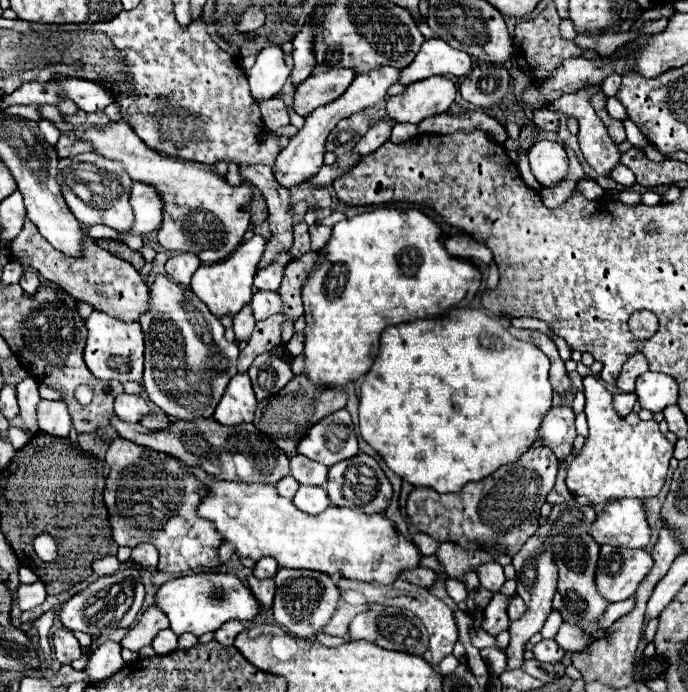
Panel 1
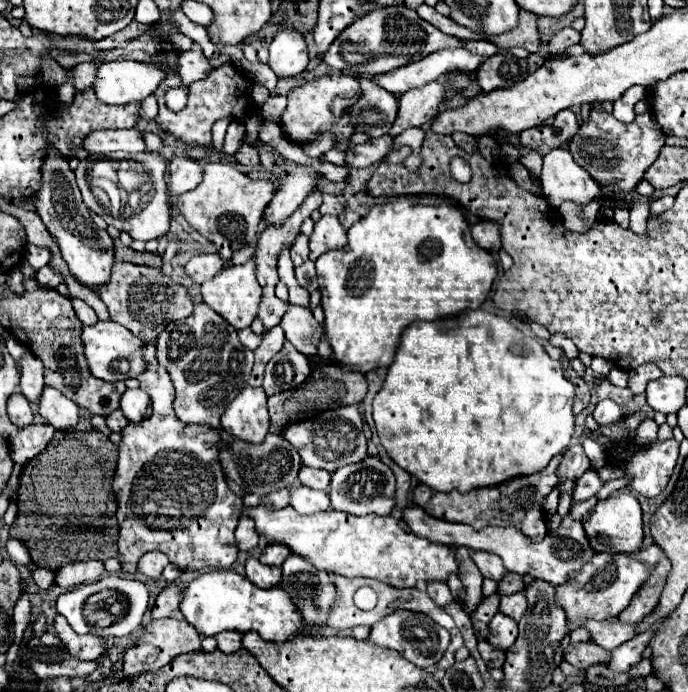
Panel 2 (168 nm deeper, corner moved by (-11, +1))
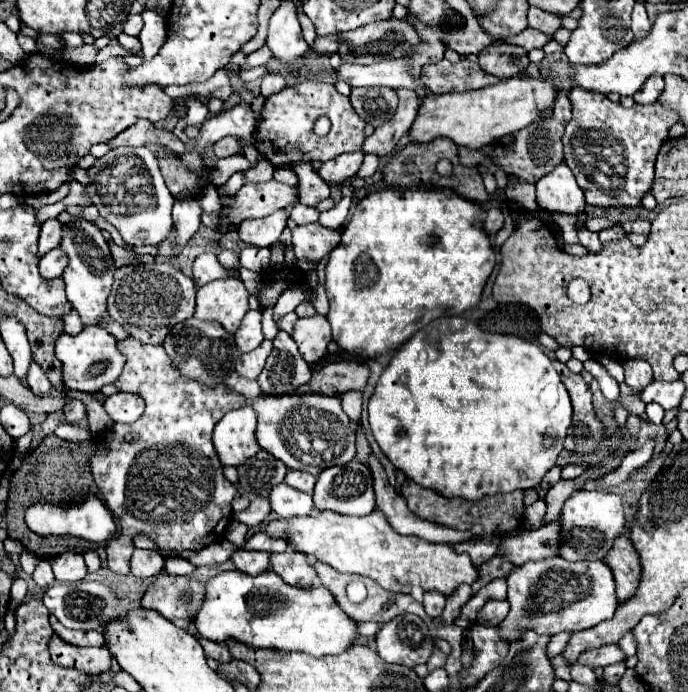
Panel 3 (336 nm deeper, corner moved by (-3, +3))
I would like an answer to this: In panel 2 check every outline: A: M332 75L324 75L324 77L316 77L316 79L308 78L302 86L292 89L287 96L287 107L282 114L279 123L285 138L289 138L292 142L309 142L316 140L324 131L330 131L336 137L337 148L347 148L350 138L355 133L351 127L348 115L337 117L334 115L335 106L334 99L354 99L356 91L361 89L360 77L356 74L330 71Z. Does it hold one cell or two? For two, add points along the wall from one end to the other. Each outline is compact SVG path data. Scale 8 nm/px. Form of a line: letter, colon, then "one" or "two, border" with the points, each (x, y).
A: one

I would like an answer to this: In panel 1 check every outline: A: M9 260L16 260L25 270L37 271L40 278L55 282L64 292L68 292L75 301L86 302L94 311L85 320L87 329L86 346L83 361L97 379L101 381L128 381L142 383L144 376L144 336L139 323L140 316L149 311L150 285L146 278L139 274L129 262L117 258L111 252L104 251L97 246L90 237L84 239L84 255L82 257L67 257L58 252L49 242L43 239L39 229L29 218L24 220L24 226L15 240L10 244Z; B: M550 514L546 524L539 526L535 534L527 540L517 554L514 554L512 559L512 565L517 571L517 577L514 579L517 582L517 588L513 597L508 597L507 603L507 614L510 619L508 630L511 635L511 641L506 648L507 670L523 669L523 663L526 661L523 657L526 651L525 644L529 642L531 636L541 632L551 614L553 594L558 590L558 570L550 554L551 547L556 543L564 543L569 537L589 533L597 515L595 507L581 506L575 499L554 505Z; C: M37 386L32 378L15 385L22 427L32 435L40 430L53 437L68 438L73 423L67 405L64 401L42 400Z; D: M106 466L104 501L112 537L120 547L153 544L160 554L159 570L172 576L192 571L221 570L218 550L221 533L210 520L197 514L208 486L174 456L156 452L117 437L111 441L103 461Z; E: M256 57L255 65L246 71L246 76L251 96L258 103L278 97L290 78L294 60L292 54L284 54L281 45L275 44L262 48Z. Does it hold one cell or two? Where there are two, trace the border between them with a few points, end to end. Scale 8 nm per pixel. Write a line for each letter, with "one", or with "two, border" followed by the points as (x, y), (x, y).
A: two, border (94, 310), (103, 311), (125, 322), (137, 321)
B: two, border (516, 593), (524, 602), (526, 609), (517, 619), (510, 622)
C: two, border (41, 398), (35, 409), (38, 430)
D: one
E: one

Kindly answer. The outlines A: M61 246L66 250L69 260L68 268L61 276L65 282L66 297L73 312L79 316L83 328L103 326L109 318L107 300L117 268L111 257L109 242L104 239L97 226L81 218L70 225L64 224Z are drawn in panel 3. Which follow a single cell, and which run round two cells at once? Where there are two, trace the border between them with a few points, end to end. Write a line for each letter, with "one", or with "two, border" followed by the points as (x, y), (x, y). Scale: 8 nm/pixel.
A: one

